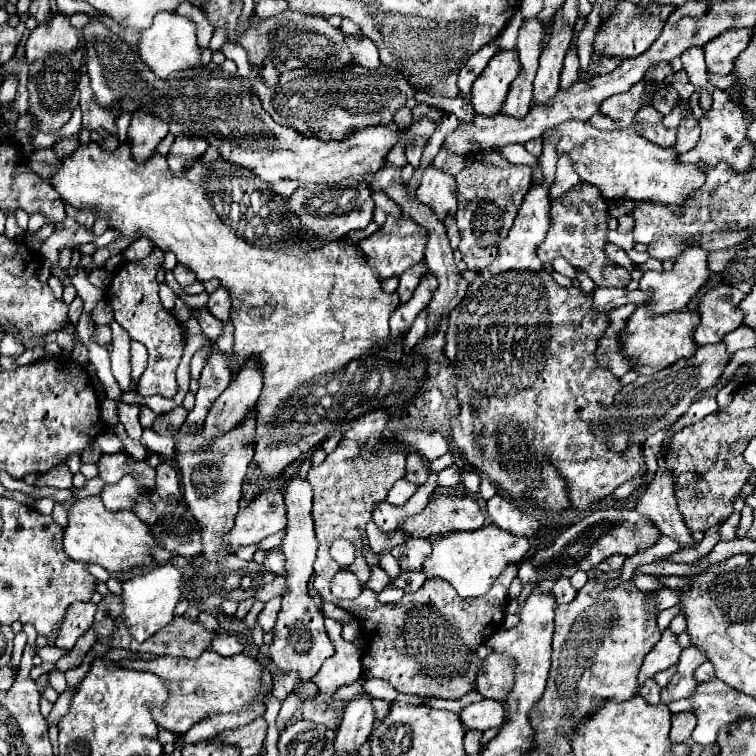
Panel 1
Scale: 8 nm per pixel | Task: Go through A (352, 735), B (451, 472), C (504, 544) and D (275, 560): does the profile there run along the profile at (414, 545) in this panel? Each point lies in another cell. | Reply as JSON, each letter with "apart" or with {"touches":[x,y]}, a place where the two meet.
{"A":"apart","B":"apart","C":{"touches":[429,554]},"D":"apart"}

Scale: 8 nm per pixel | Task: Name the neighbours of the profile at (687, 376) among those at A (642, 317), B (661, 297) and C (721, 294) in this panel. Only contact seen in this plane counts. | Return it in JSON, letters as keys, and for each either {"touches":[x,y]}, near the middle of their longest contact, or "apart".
{"A":{"touches":[671,364]},"B":"apart","C":{"touches":[710,343]}}

